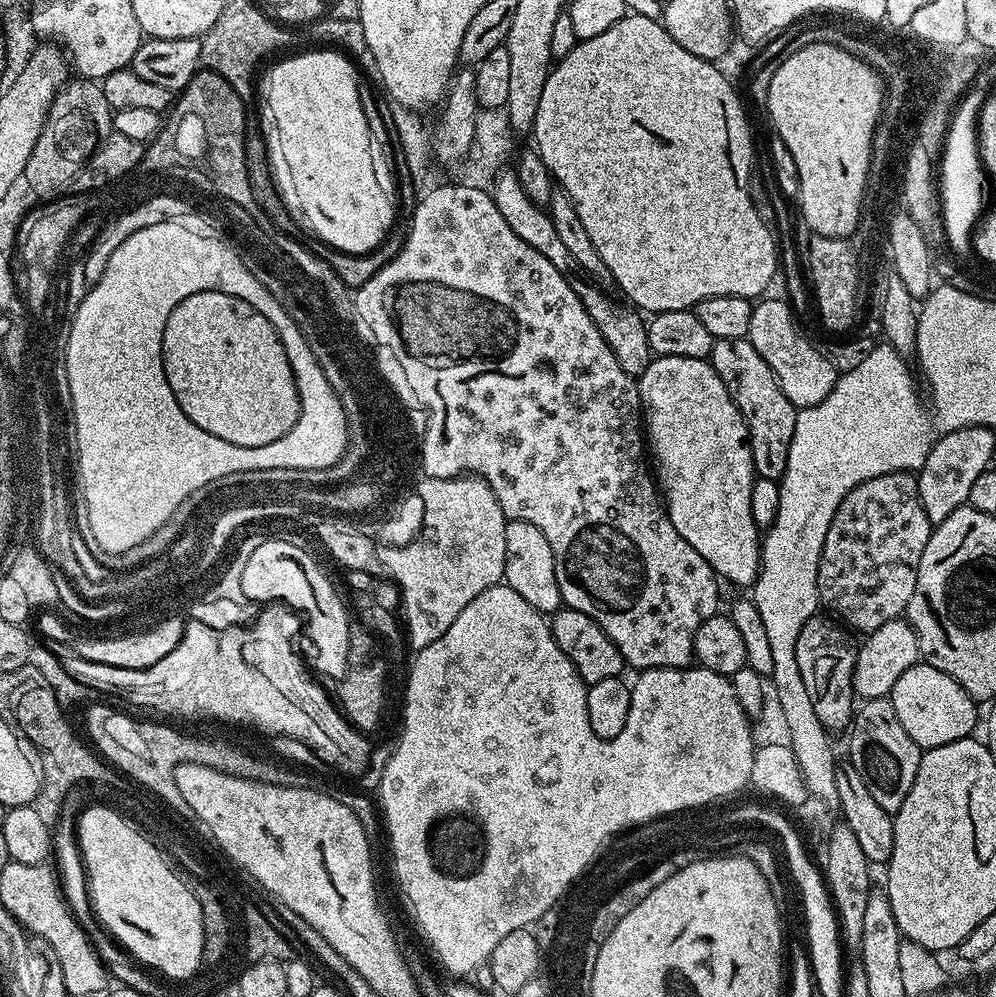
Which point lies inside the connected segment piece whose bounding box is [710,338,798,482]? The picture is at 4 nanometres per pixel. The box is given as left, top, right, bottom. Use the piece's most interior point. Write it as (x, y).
(770, 417)

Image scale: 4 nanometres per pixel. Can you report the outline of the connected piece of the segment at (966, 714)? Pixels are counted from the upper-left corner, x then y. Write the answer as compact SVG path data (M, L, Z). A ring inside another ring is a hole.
M917 662L910 670L906 670L906 674L902 674L898 682L894 682L890 699L894 706L894 714L898 714L898 722L902 722L902 730L906 730L910 738L914 738L914 742L921 750L946 746L946 742L966 740L975 733L972 731L976 728L977 701L972 700L970 694L966 694L966 690L962 690L962 686L958 686L958 682L950 678L950 674L929 664Z

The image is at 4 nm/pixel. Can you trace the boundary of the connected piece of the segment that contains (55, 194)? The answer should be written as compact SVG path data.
M72 78L61 88L50 106L42 134L38 134L38 143L30 153L30 162L26 162L24 171L38 201L57 200L71 189L78 172L113 132L113 115L112 107L106 102L103 83Z

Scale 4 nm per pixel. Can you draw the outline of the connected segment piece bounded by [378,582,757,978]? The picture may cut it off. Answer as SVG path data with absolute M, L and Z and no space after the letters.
M501 582L478 594L478 598L474 598L474 602L470 602L458 618L454 618L450 630L446 630L442 638L430 642L430 646L419 649L413 656L416 657L412 660L408 685L404 688L404 729L400 732L400 741L395 741L390 762L386 762L386 770L382 773L378 808L384 811L384 820L388 823L396 880L420 927L419 935L429 949L432 947L436 951L441 966L452 976L471 977L480 966L487 964L494 948L502 942L502 938L506 938L506 934L535 925L540 916L546 914L548 904L556 899L556 894L564 896L569 891L568 887L581 879L580 868L587 862L597 861L596 855L611 836L647 820L656 822L668 813L668 809L685 809L685 804L697 804L725 792L743 793L744 787L749 787L757 746L752 740L750 717L739 704L738 694L729 677L699 666L645 668L637 675L640 677L636 684L631 685L630 714L626 714L622 734L612 740L598 738L598 734L590 730L590 714L586 714L588 685L570 658L562 654L558 642L554 642L552 626L545 613L530 606L530 602L526 602L526 598L522 598L522 594L515 592L509 584Z

